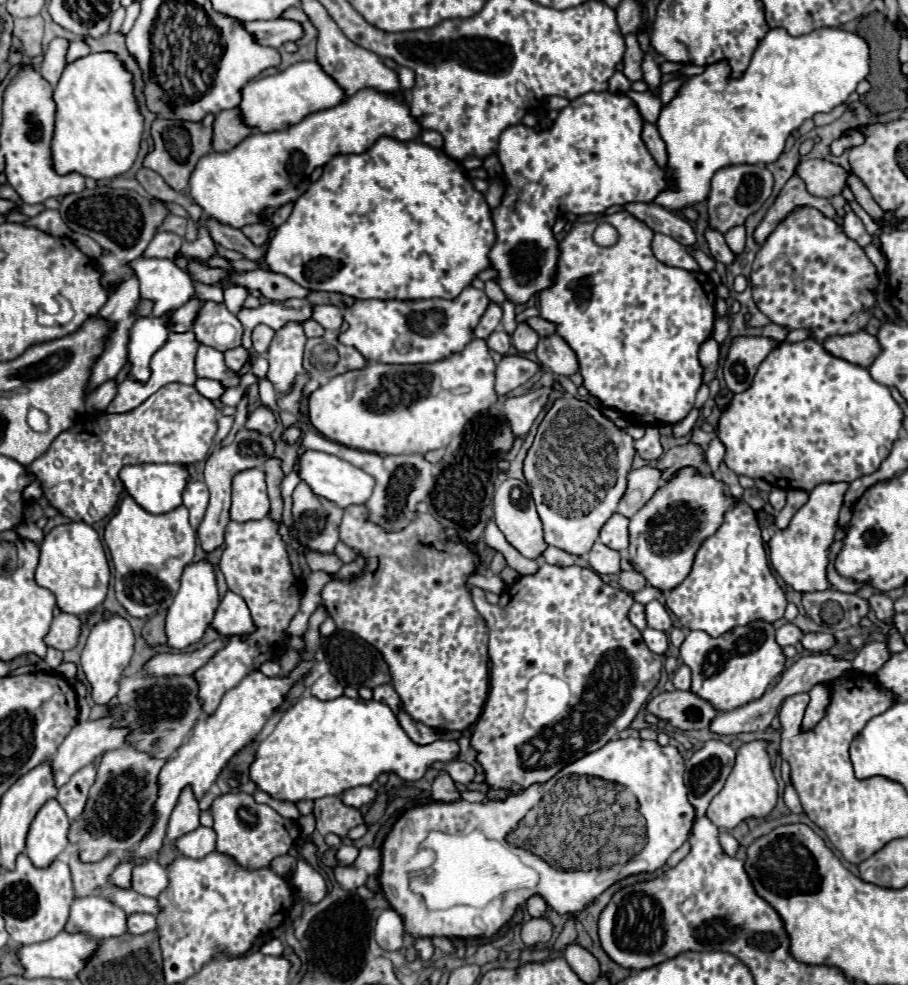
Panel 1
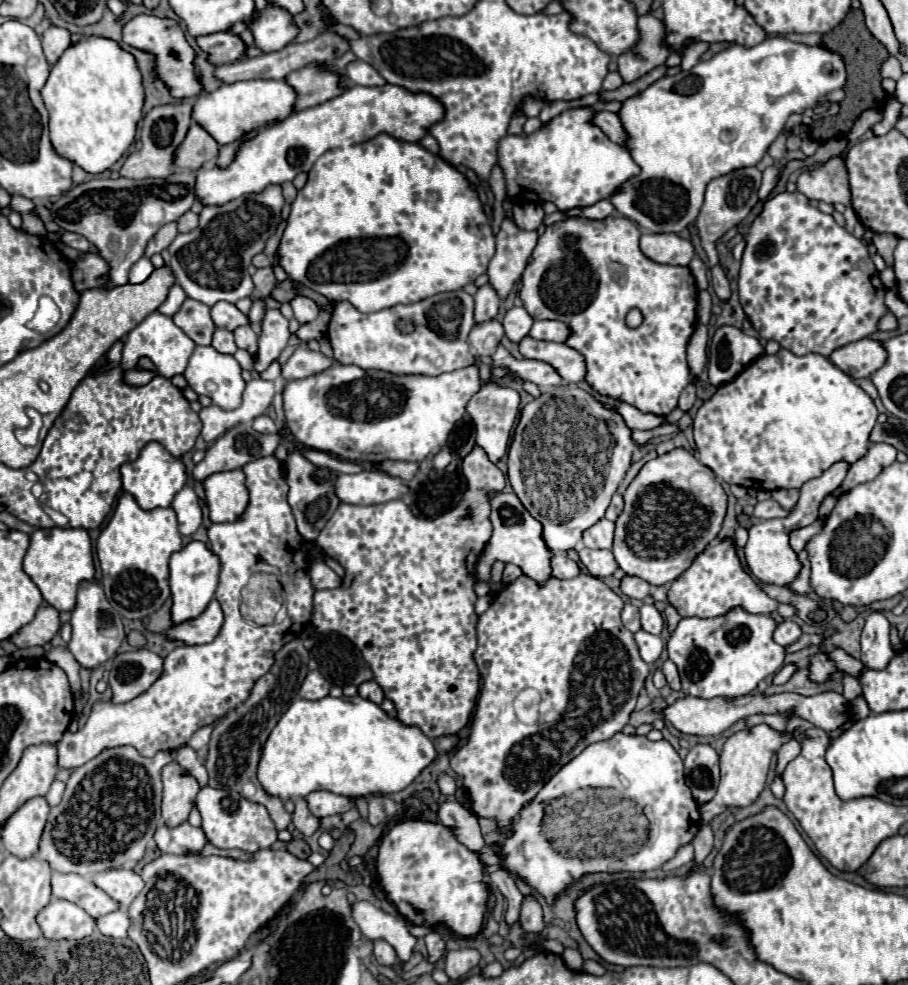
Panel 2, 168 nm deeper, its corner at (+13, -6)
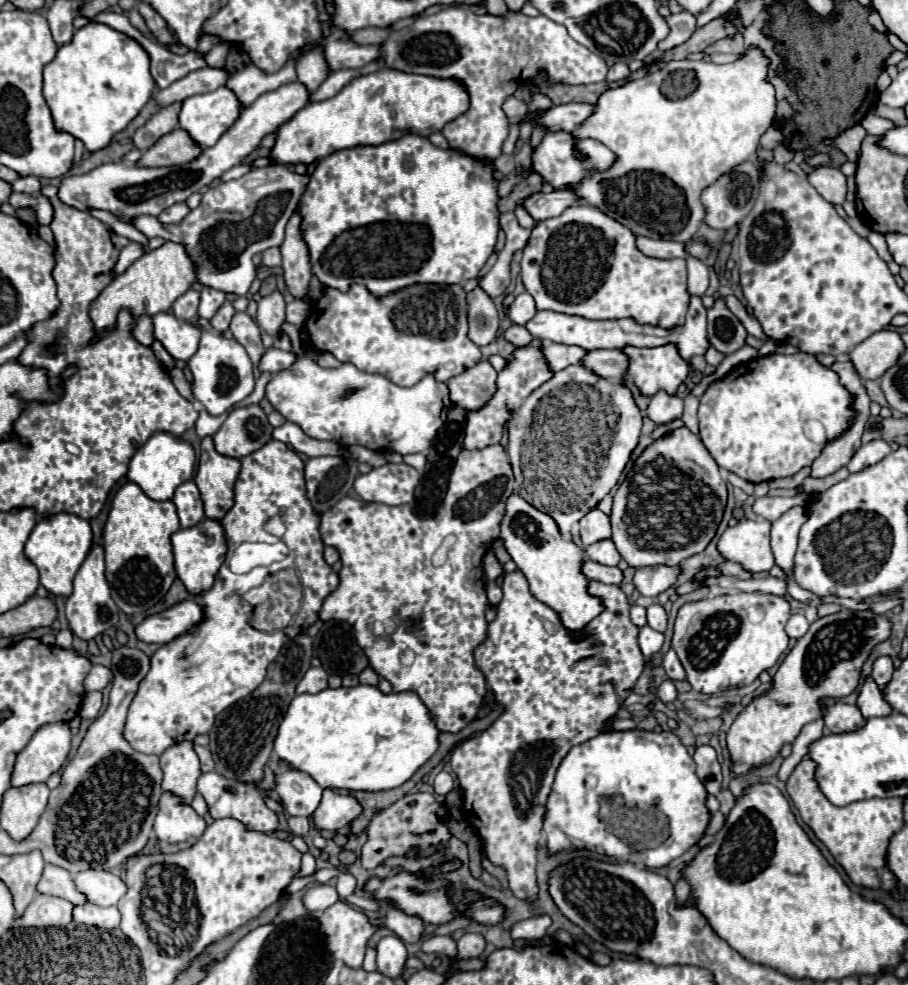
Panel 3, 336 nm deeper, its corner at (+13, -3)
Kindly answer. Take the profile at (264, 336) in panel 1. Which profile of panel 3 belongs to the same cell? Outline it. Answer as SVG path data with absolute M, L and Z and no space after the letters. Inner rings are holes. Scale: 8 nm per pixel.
M236 313L232 323L230 323L230 333L246 349L248 357L252 359L252 363L258 365L266 349L264 349L262 339L260 339L260 329L252 321L252 317L248 313Z

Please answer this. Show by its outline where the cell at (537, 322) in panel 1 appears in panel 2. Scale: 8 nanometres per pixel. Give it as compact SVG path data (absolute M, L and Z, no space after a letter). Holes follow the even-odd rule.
M536 320L530 336L536 340L550 340L550 342L566 342L570 338L570 326L560 320Z

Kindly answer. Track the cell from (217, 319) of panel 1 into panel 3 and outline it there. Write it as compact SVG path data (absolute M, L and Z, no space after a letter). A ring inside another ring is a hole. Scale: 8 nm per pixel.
M188 289L184 295L180 295L180 297L174 301L172 311L174 311L174 315L176 315L178 319L182 319L182 321L186 321L186 323L202 329L200 323L198 323L198 319L200 319L200 317L198 317L198 299L200 299L200 293Z

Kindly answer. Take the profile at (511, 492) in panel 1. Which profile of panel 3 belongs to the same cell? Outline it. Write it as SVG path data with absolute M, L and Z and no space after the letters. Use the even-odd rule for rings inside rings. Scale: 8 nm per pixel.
M510 495L510 499L506 499L506 511L504 511L504 517L500 523L498 539L504 541L508 555L514 559L518 569L526 575L532 595L538 597L548 607L552 607L560 615L562 623L568 631L572 631L572 633L582 631L584 625L588 621L592 621L602 611L600 599L590 597L586 593L588 579L580 573L582 549L576 547L572 541L562 539L558 527L550 515L534 509L520 495ZM530 521L536 523L536 527L538 527L536 533L534 535L520 535L518 529L528 527Z

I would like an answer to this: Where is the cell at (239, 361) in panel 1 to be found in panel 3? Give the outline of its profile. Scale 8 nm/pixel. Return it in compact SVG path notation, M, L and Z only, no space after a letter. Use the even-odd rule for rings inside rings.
M226 301L226 303L218 309L218 313L210 319L210 325L212 325L214 331L224 333L224 331L228 331L232 317L234 317L234 307L230 305L230 301Z

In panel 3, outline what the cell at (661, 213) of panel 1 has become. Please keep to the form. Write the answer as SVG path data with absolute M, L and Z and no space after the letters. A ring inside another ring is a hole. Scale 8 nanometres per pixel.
M552 191L552 193L534 193L532 197L526 199L526 209L528 213L538 219L550 219L556 215L562 215L562 211L566 211L566 207L572 207L580 203L578 195L572 191Z

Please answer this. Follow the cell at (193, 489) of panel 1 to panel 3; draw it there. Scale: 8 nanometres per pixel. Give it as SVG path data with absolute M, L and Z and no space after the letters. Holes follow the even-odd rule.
M186 481L182 483L174 497L172 497L176 509L178 509L178 517L180 517L180 527L188 529L198 525L204 519L204 507L202 507L202 499L200 499L200 491L196 487L194 481Z

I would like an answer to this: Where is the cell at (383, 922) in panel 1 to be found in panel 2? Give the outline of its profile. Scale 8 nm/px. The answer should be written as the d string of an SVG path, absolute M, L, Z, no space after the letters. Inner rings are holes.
M376 940L374 942L374 958L382 966L392 966L398 960L394 948L386 940Z

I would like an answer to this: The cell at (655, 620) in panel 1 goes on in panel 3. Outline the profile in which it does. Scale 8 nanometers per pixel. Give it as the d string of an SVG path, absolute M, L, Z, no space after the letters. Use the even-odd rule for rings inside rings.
M650 605L648 607L648 625L660 633L666 631L666 611L662 605Z

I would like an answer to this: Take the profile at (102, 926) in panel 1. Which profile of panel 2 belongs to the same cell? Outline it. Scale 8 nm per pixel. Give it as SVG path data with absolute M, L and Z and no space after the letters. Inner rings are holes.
M50 900L44 906L36 922L46 938L66 940L66 938L86 938L94 932L94 918L86 914L80 906L66 900Z

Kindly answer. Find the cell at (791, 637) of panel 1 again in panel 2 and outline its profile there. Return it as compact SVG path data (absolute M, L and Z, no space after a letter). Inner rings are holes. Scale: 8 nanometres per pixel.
M784 620L784 622L776 628L776 632L774 632L774 640L776 640L780 646L790 646L790 644L794 644L800 636L802 636L802 630L800 630L800 626L798 626L796 622L792 622L792 620Z

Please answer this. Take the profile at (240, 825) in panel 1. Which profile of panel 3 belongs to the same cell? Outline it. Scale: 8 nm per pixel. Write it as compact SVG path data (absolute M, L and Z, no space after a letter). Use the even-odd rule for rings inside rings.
M210 771L200 775L198 793L206 799L208 813L212 815L212 819L226 819L226 817L238 819L248 831L260 831L260 833L274 833L278 829L278 815L266 807L264 797L254 785L238 783L218 775L216 771Z

